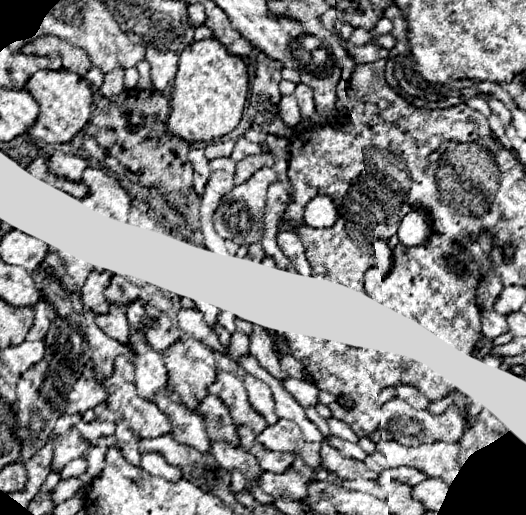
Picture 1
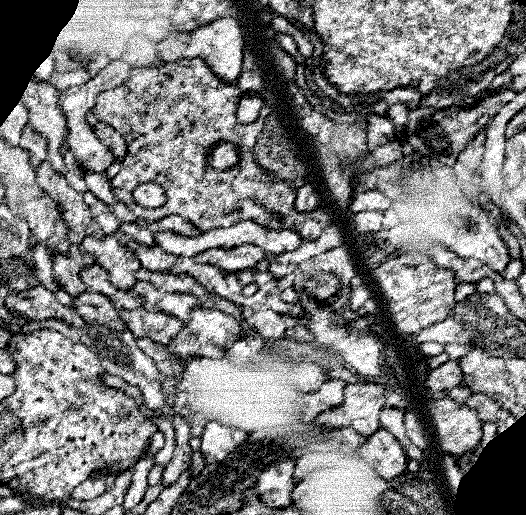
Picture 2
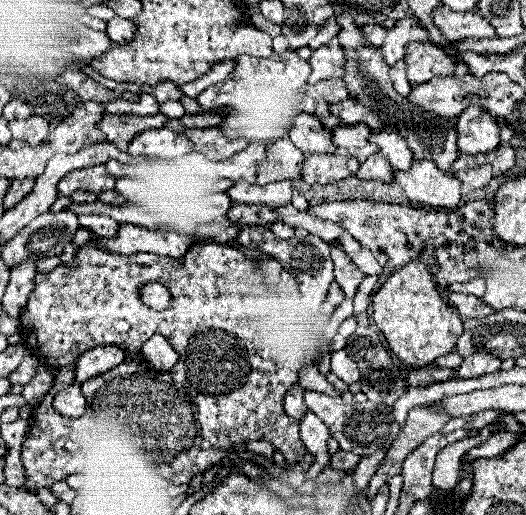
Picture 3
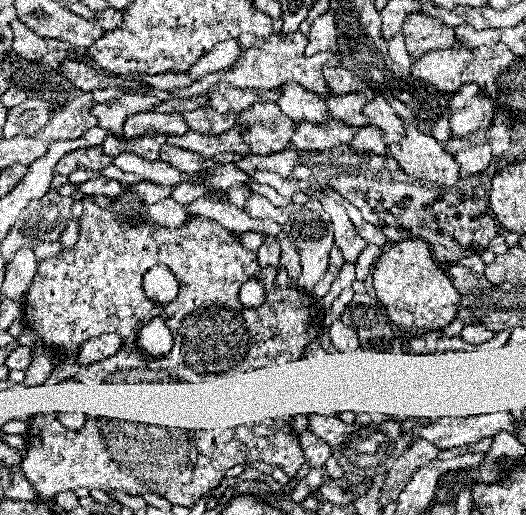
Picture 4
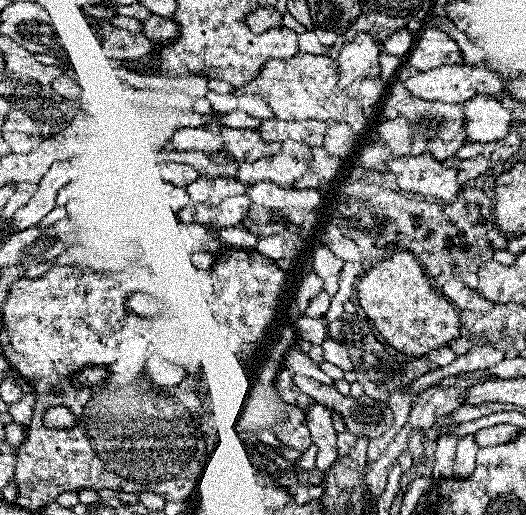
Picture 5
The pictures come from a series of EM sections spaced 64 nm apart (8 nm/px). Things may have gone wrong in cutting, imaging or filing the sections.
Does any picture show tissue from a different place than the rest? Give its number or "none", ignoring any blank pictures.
none

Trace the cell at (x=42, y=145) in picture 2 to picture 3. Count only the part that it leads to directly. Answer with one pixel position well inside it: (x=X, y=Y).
(x=19, y=189)

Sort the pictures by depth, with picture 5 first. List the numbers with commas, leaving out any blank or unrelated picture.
5, 3, 4, 1, 2

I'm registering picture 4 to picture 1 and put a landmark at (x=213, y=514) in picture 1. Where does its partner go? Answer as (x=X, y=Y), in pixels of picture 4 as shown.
(x=145, y=55)

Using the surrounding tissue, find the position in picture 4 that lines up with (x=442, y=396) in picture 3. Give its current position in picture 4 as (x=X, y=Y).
(x=443, y=422)

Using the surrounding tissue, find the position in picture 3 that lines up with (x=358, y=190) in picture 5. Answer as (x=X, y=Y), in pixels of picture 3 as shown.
(x=371, y=203)

